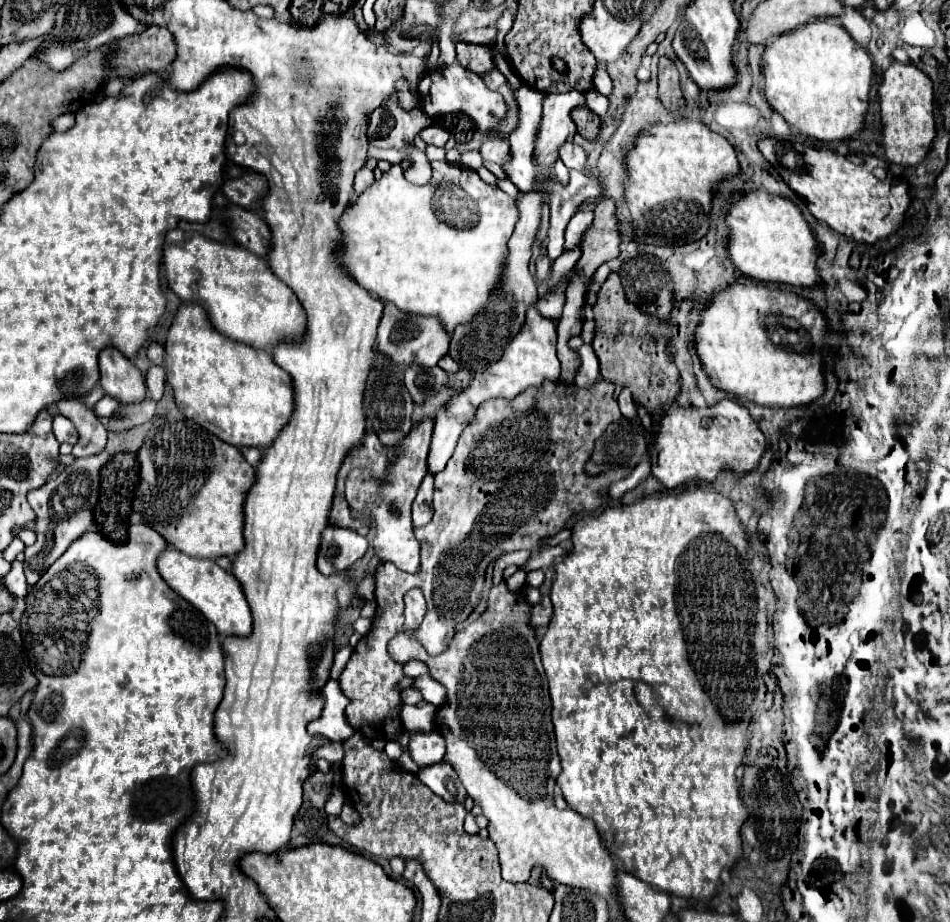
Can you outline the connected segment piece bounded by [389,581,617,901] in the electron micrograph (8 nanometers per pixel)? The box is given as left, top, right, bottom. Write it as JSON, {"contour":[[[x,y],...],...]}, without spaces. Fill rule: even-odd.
{"contour":[[[503,581],[503,583],[495,585],[495,587],[491,587],[485,613],[481,613],[481,617],[479,617],[477,621],[473,621],[471,625],[461,627],[461,629],[453,635],[453,639],[451,639],[449,647],[447,647],[447,651],[443,651],[439,657],[431,657],[431,655],[421,647],[419,641],[407,639],[407,637],[395,637],[395,639],[391,639],[391,641],[389,641],[389,655],[391,655],[391,659],[393,659],[395,663],[399,663],[399,665],[405,665],[405,663],[409,663],[409,661],[413,661],[413,659],[415,659],[415,661],[423,661],[423,663],[429,667],[431,677],[437,679],[437,681],[441,681],[443,687],[447,689],[447,701],[435,711],[435,725],[437,725],[439,729],[447,729],[447,733],[441,733],[443,739],[445,739],[445,747],[447,747],[445,757],[443,757],[443,763],[449,763],[449,765],[457,771],[461,783],[463,783],[465,789],[467,789],[467,795],[483,809],[483,815],[489,819],[489,827],[487,827],[487,829],[489,829],[489,837],[493,839],[493,843],[495,843],[497,849],[499,849],[501,875],[503,875],[503,879],[505,879],[505,881],[511,881],[511,883],[525,883],[525,881],[529,879],[529,875],[531,875],[531,869],[533,869],[535,865],[541,865],[541,867],[545,869],[545,873],[549,875],[549,879],[553,879],[555,883],[565,883],[565,885],[569,885],[569,887],[589,889],[591,893],[597,893],[597,895],[605,897],[607,901],[617,901],[617,897],[615,897],[615,865],[613,865],[613,859],[611,859],[609,851],[603,849],[599,831],[595,829],[593,821],[587,819],[587,817],[581,817],[581,815],[575,813],[575,811],[567,811],[567,809],[565,809],[565,811],[559,811],[559,809],[555,807],[555,801],[553,801],[553,787],[555,787],[555,781],[557,781],[557,777],[559,777],[559,755],[557,755],[557,747],[555,747],[555,733],[553,733],[553,723],[551,723],[551,697],[549,697],[547,677],[545,677],[545,671],[543,671],[543,665],[541,665],[537,633],[535,633],[535,629],[529,627],[529,623],[527,623],[527,621],[529,621],[529,609],[531,609],[531,607],[527,605],[525,597],[523,597],[521,593],[511,593],[511,591],[507,589],[505,581]]]}

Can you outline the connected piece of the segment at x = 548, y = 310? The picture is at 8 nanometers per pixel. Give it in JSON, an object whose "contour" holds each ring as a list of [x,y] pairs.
{"contour":[[[565,285],[557,287],[555,291],[545,293],[539,299],[539,303],[535,305],[535,309],[539,311],[539,315],[543,315],[547,319],[559,319],[561,311],[563,311],[563,305],[565,305]]]}

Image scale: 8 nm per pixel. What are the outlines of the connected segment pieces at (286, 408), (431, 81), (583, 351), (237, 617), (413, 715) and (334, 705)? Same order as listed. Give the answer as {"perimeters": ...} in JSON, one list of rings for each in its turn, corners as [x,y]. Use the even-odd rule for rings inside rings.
{"perimeters":[[[[181,303],[165,339],[165,371],[167,383],[173,387],[177,407],[185,417],[193,419],[219,439],[235,447],[267,447],[277,431],[289,423],[293,407],[293,389],[289,375],[273,361],[271,353],[245,345],[221,335],[209,321],[203,303]]],[[[459,63],[445,65],[439,69],[429,71],[421,81],[419,81],[419,93],[421,93],[421,109],[425,115],[443,115],[443,113],[467,113],[477,127],[483,133],[489,133],[493,125],[497,125],[499,117],[505,117],[505,101],[497,91],[491,91],[483,85],[481,77],[463,69]]],[[[583,345],[579,347],[579,359],[581,359],[581,365],[579,365],[579,371],[577,371],[577,377],[575,377],[575,385],[579,387],[589,387],[589,383],[593,379],[599,377],[599,363],[597,363],[597,357],[595,357],[595,351],[591,345]]],[[[169,547],[157,557],[157,571],[173,591],[177,591],[183,599],[197,607],[205,615],[205,619],[211,621],[221,633],[241,637],[251,633],[251,611],[243,597],[241,585],[229,571],[221,569],[213,559],[195,559]]],[[[403,705],[401,723],[407,731],[427,731],[433,729],[433,705]]],[[[329,679],[321,693],[325,697],[325,709],[323,709],[321,719],[315,720],[309,725],[309,733],[321,735],[329,741],[349,739],[355,731],[347,723],[347,717],[345,717],[345,709],[349,705],[349,699],[345,699],[345,695],[341,695],[339,682]]]]}

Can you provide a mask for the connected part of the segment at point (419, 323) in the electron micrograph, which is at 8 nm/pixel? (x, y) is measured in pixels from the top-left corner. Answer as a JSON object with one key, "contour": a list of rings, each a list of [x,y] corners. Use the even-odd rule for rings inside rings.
{"contour":[[[397,311],[391,329],[387,329],[383,335],[379,333],[377,349],[385,351],[385,355],[389,355],[389,359],[393,359],[395,363],[401,363],[401,367],[405,363],[421,363],[425,367],[433,367],[449,351],[449,333],[437,317],[409,315]]]}

